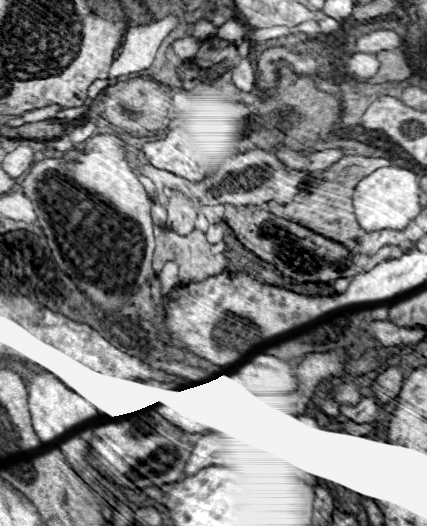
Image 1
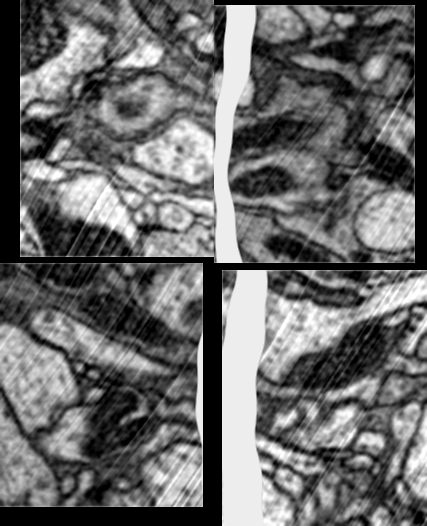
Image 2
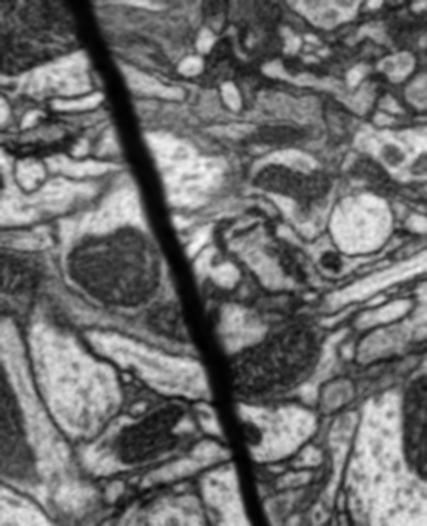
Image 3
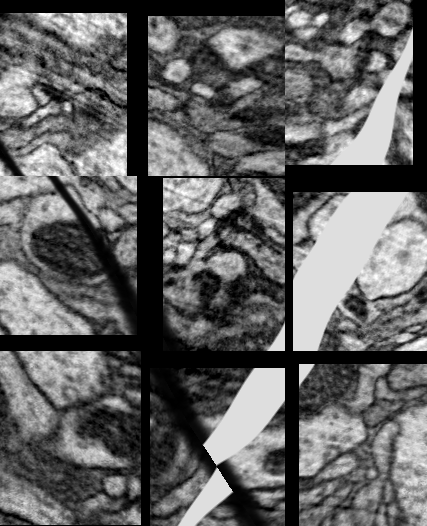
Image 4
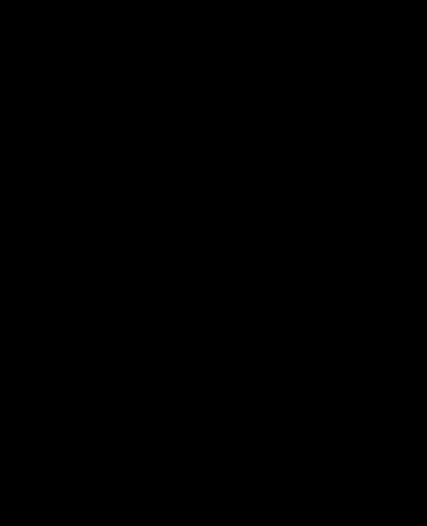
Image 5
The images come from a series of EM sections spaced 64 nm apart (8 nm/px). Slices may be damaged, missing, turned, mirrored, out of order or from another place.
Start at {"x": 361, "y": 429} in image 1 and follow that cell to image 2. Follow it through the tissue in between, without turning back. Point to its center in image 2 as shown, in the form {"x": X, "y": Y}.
{"x": 361, "y": 462}

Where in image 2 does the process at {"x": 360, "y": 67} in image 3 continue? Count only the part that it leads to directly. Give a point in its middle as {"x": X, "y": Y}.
{"x": 373, "y": 70}

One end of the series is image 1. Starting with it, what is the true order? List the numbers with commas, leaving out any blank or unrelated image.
1, 2, 3, 4

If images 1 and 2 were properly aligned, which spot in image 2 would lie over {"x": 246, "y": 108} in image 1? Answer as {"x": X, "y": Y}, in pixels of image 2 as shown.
{"x": 243, "y": 120}

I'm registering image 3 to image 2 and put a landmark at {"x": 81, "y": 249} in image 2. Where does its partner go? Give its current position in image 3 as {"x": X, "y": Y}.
{"x": 104, "y": 243}

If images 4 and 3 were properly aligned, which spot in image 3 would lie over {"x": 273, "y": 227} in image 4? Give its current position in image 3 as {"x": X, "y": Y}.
{"x": 285, "y": 238}

